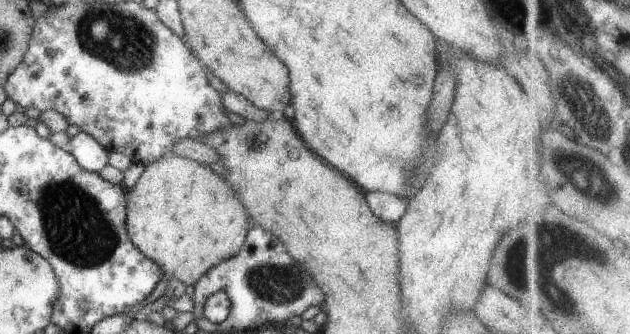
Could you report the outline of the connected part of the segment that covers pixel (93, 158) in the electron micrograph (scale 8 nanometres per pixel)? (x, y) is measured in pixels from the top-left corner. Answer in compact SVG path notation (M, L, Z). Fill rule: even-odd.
M80 131L71 138L69 147L69 153L74 156L80 168L88 172L98 173L108 165L109 150L85 132Z

